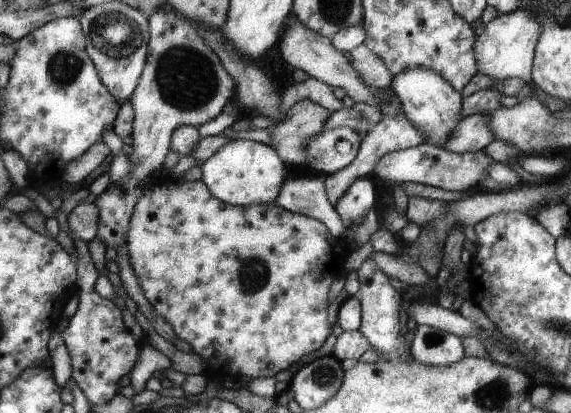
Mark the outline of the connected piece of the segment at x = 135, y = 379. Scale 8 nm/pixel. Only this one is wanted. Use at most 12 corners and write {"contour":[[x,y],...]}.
{"contour":[[142,339],[129,377],[136,394],[149,378],[171,367],[171,359]]}

